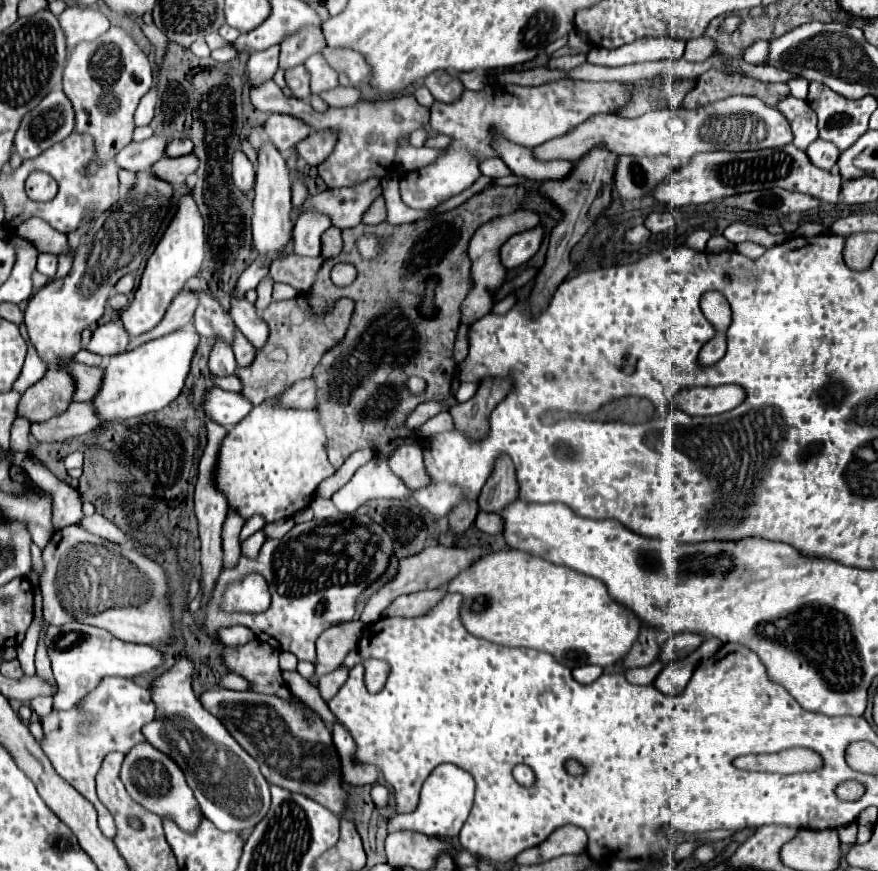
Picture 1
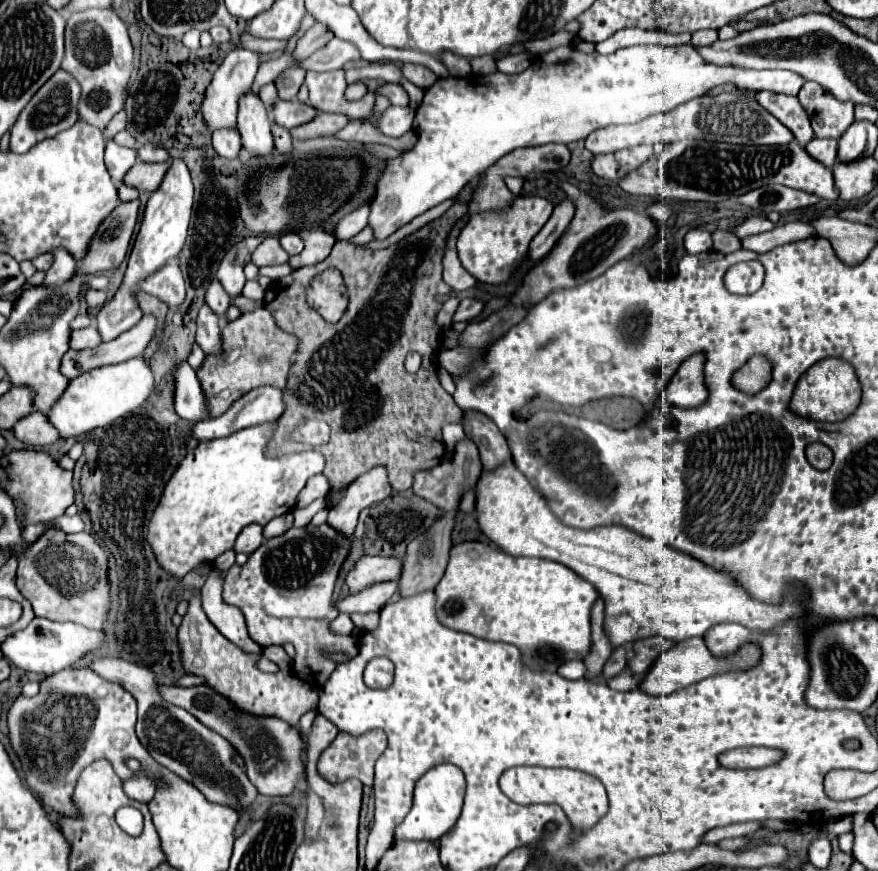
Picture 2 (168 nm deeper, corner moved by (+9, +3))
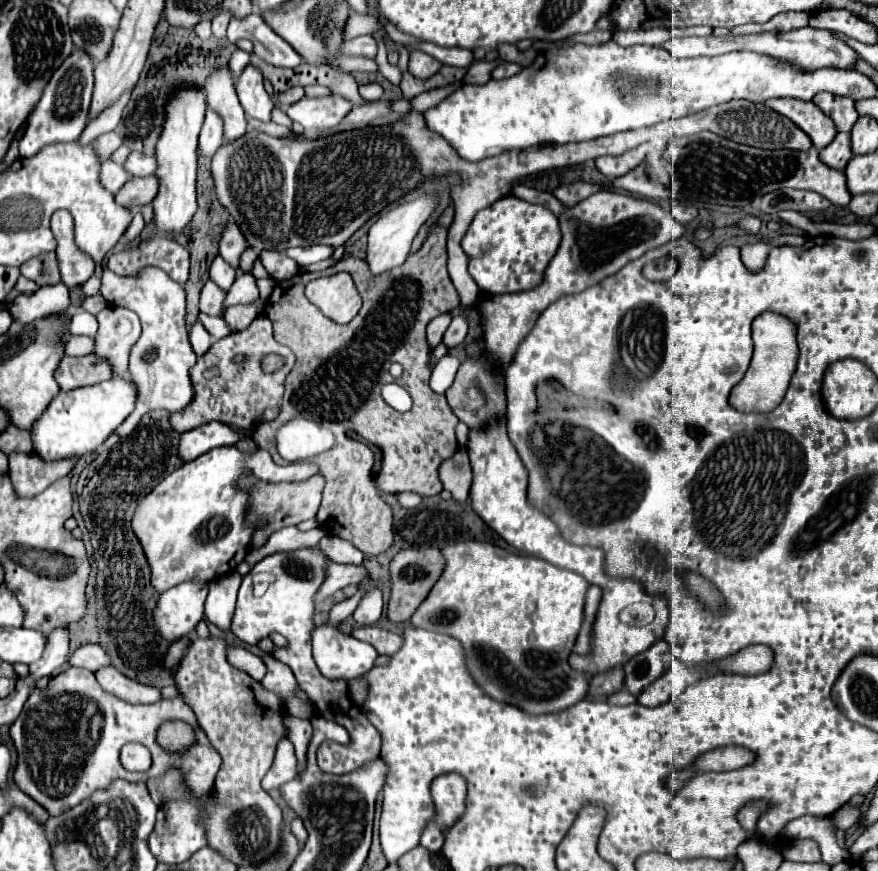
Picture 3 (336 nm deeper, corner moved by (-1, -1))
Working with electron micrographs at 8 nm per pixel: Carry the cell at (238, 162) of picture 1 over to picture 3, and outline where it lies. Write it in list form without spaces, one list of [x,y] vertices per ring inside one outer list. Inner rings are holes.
[[[228,65],[218,67],[206,77],[206,99],[208,107],[222,115],[224,123],[224,139],[230,143],[246,133],[246,117],[244,109],[238,101],[238,95],[234,91],[234,79]]]

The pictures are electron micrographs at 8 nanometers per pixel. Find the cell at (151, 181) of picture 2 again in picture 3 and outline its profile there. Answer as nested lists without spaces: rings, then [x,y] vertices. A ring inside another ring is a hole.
[[[154,175],[142,179],[128,179],[126,185],[116,193],[114,201],[126,209],[136,209],[154,199],[158,191],[158,179]]]

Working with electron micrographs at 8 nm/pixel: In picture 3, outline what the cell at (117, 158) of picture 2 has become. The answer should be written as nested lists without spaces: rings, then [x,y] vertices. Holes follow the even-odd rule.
[[[110,159],[100,165],[100,185],[106,191],[116,193],[126,181],[128,181],[128,175],[126,175],[126,171],[122,171],[122,165],[118,165]]]

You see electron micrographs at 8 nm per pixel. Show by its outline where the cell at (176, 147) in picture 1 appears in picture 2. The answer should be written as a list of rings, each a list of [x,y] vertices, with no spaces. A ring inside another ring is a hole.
[[[142,145],[140,147],[140,159],[148,161],[148,163],[158,163],[158,161],[168,161],[170,159],[170,151],[166,147],[160,145]]]

